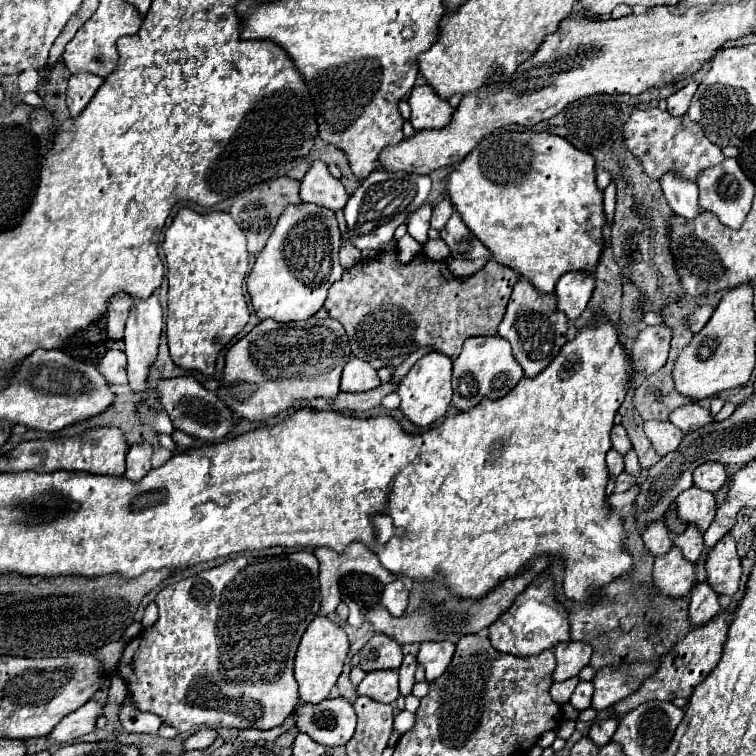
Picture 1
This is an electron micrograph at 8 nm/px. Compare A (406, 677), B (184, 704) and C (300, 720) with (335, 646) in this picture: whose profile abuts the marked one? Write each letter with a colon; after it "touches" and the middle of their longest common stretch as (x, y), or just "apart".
A: apart
B: touches (294, 657)
C: touches (315, 703)

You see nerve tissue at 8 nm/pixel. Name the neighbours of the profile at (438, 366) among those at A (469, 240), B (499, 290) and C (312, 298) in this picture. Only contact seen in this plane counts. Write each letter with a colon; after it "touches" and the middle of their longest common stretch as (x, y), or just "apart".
A: apart
B: touches (442, 353)
C: apart

